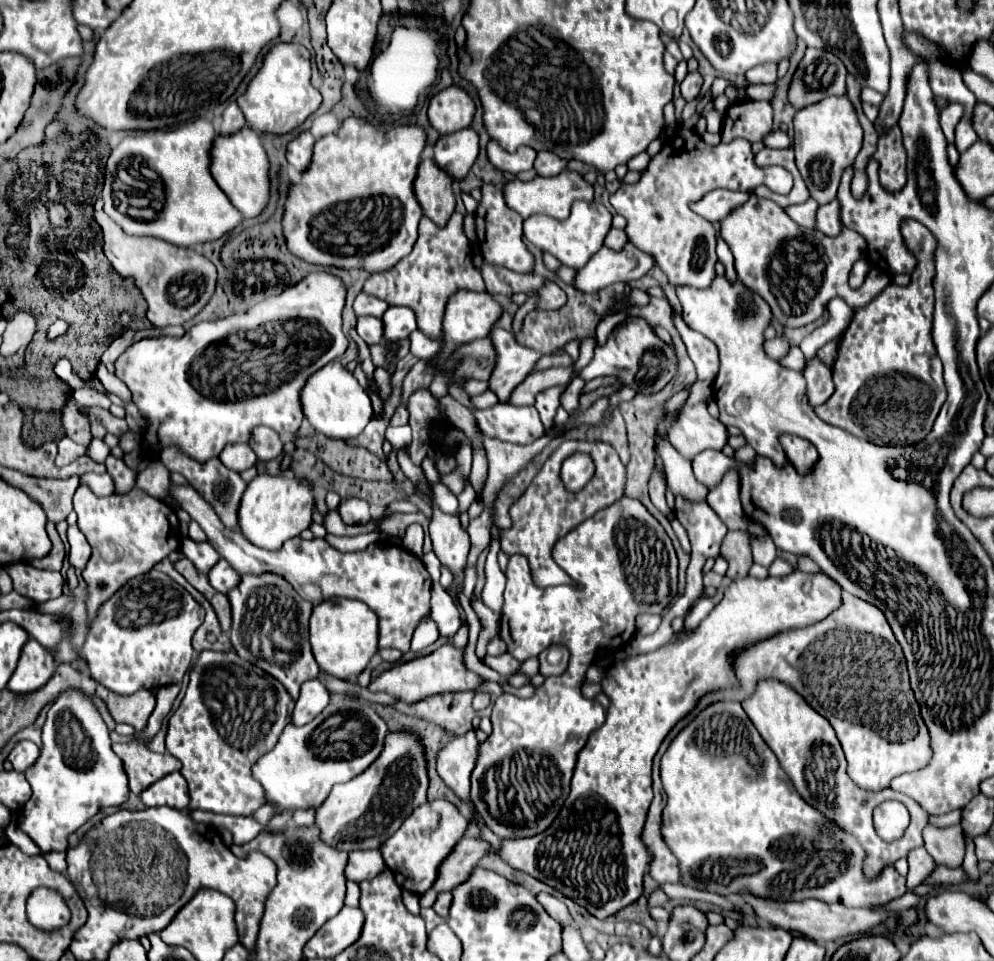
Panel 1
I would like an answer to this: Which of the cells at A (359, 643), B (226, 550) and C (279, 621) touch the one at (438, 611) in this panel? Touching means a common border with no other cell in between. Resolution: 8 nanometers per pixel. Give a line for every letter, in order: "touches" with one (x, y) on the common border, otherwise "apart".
A: apart
B: touches (430, 599)
C: apart

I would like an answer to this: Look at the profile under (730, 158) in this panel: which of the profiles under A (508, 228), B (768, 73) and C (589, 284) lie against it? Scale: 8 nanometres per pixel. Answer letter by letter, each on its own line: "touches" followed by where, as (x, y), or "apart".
A: apart
B: apart
C: touches (646, 252)

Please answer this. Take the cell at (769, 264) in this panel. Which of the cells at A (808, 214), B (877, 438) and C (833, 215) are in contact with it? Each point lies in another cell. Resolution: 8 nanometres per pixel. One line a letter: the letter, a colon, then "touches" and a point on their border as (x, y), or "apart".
A: touches (795, 222)
B: touches (872, 299)
C: touches (828, 235)

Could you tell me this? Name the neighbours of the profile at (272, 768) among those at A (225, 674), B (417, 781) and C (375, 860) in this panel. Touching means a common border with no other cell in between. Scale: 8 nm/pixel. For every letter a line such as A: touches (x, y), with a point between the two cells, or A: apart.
A: touches (259, 758)
B: touches (356, 775)
C: apart

